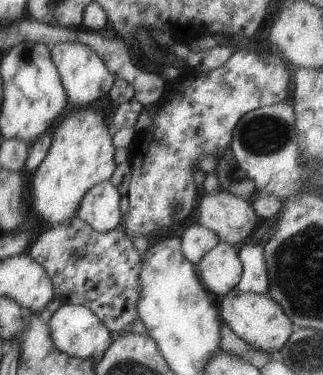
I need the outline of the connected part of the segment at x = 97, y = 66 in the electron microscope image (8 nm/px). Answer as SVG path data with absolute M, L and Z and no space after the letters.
M76 42L57 43L50 50L50 55L57 67L69 104L74 106L72 109L91 107L94 101L109 94L115 84L117 77L107 69L103 59L87 45Z

